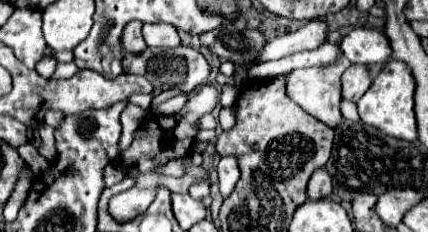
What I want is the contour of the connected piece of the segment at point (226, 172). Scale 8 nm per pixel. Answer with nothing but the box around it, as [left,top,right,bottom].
[218,156,240,196]

